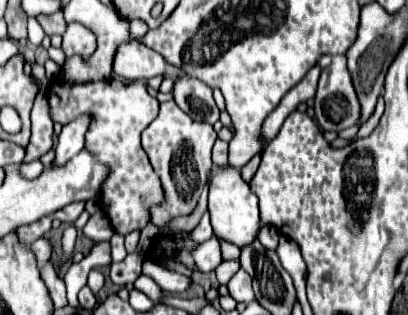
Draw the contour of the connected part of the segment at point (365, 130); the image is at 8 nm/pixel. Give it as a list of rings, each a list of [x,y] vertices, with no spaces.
[[[380,96],[377,101],[377,107],[375,107],[375,111],[373,111],[373,115],[371,115],[370,118],[363,125],[361,125],[356,136],[351,139],[351,143],[370,135],[372,131],[377,127],[384,110],[385,102],[383,96]]]

